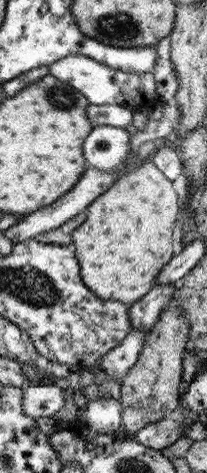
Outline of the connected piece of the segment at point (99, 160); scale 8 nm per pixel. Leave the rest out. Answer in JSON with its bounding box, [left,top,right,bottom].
[84,125,131,172]

